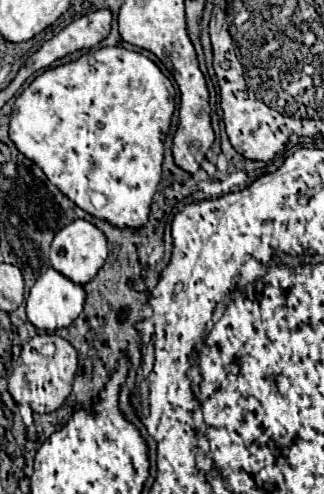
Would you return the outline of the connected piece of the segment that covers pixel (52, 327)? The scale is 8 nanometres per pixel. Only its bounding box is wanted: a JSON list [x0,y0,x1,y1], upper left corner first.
[27,269,85,331]

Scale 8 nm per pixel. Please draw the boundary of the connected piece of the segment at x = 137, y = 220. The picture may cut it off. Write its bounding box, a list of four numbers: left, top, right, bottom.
[9,47,175,231]

